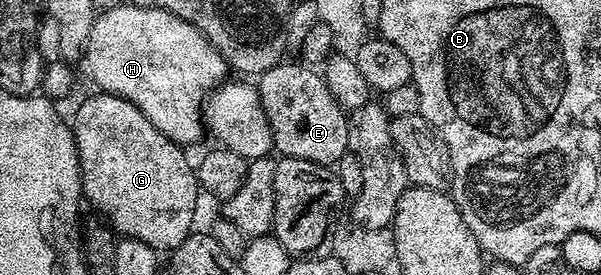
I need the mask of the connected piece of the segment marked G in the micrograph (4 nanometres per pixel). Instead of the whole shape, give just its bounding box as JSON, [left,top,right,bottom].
[73,91,201,254]

